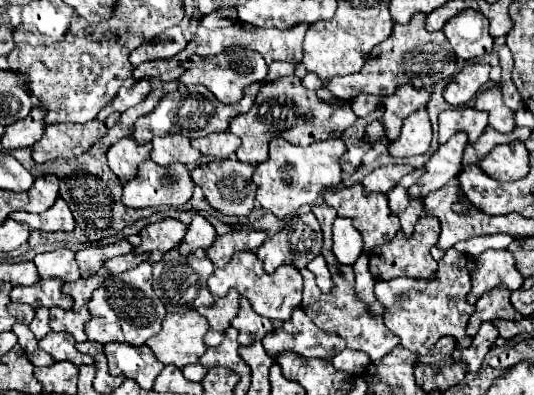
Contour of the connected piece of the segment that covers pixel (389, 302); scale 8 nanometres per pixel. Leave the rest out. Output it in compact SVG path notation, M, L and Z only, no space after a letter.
M455 248L447 250L443 260L439 262L435 278L429 280L413 280L398 277L389 282L377 282L375 294L377 300L385 308L385 326L401 338L401 346L413 350L415 354L427 354L431 346L441 336L457 338L459 346L465 348L471 344L471 336L467 336L465 328L475 312L475 306L467 302L467 294L471 290L471 274L467 270L467 256L457 252Z

